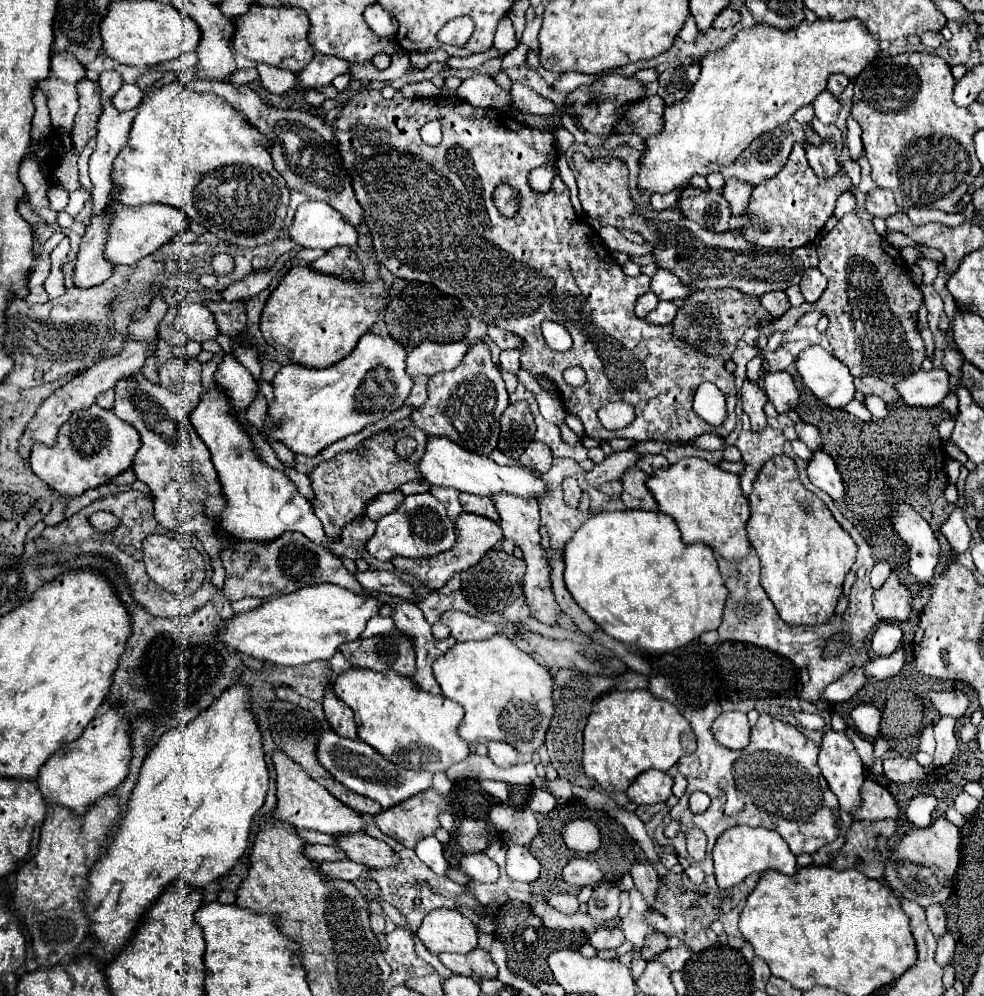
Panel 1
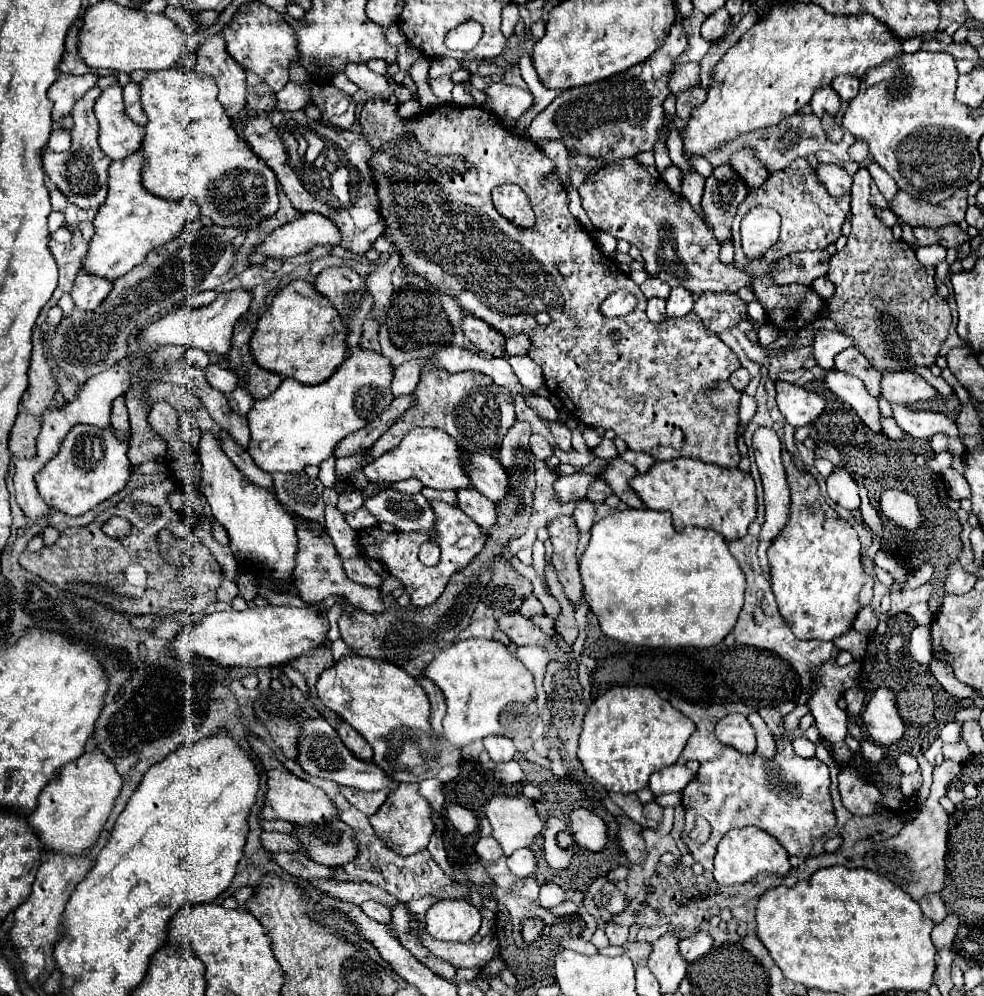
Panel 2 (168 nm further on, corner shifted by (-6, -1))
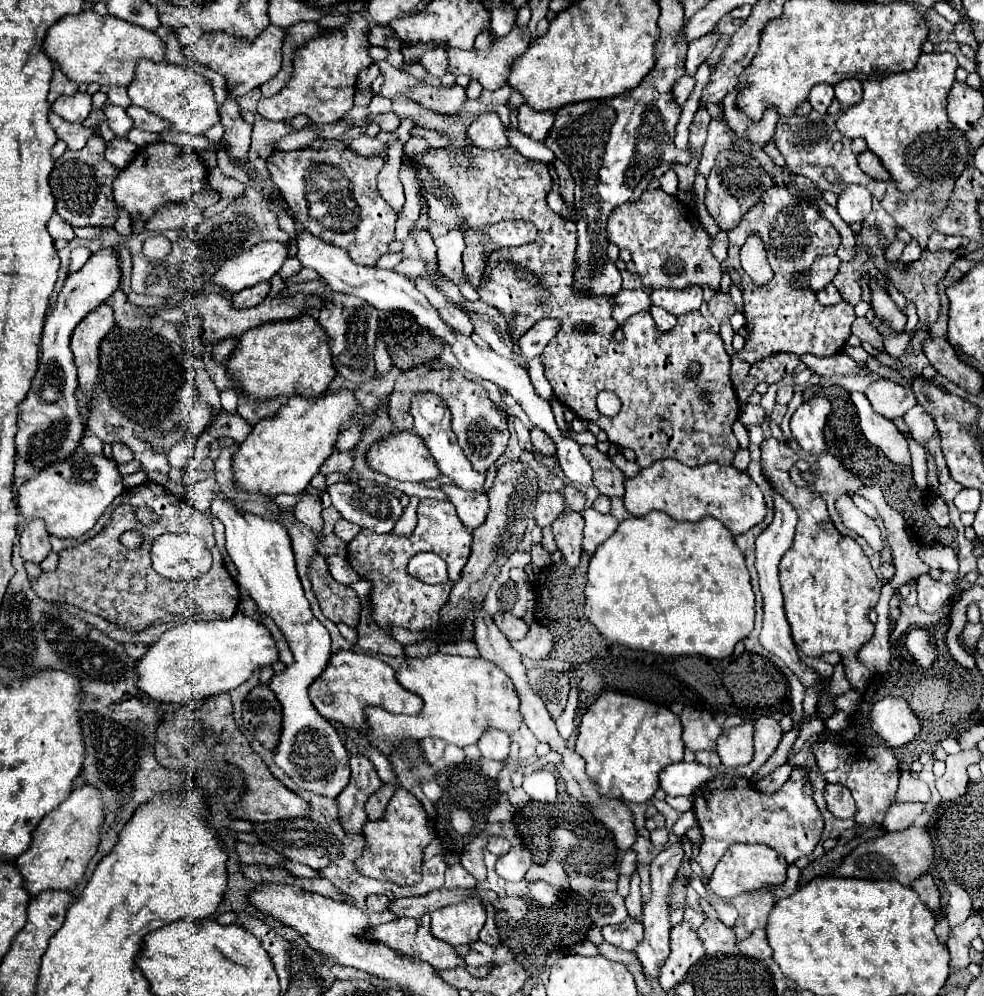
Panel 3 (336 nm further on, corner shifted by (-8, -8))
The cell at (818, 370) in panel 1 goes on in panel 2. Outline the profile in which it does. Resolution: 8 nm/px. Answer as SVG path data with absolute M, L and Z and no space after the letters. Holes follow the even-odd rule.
M830 371L824 377L826 387L842 401L846 401L856 413L858 417L864 421L864 425L874 431L874 433L882 433L882 425L880 425L880 407L878 407L878 399L874 399L864 383L848 373L842 371Z

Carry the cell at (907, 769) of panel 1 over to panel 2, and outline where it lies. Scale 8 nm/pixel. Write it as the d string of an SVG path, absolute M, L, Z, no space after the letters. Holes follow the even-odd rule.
M872 741L860 743L863 757L873 763L879 763L885 757L885 747L875 744Z

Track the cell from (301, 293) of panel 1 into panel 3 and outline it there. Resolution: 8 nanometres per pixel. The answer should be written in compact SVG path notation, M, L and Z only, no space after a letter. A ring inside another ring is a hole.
M310 312L296 316L296 320L292 318L292 320L286 320L286 322L268 322L266 326L262 324L258 328L250 328L248 332L244 332L238 338L236 350L232 352L232 358L228 360L228 370L232 374L232 380L236 382L234 388L244 390L254 400L280 398L280 396L288 398L292 394L300 394L300 396L306 396L306 398L320 396L328 390L330 382L336 376L328 344L330 344L330 338L328 338L326 330L320 326L320 322Z

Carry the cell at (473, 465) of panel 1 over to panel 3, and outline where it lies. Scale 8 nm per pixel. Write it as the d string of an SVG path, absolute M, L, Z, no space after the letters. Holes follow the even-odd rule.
M400 432L372 444L368 462L374 470L400 482L424 482L442 478L442 472L424 446L424 440L414 432Z

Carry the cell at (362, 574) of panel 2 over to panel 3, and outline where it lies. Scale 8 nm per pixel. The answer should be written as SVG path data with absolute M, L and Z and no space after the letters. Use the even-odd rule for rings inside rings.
M330 556L328 558L328 566L330 566L330 574L334 576L334 580L338 580L340 584L354 584L360 580L360 574L354 572L354 568L350 566L350 562L346 558L340 556Z

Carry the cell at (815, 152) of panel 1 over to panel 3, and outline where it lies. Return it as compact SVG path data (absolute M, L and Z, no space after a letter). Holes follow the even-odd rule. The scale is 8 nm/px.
M848 184L840 194L838 194L838 214L844 222L862 222L872 206L872 196L864 186L858 184Z

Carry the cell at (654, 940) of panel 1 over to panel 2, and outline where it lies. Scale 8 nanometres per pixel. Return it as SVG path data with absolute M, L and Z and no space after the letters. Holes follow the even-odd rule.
M628 941L628 943L624 943L624 953L636 965L646 965L650 951L652 951L652 945L650 943L642 943L642 941Z

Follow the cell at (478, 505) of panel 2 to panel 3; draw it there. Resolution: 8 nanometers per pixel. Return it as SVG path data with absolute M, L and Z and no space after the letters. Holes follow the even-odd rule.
M442 486L442 492L456 506L458 518L470 532L484 524L488 514L488 496L484 492L464 492L456 486Z

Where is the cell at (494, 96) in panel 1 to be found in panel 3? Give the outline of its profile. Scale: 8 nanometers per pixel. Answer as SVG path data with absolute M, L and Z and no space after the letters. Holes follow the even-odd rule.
M524 102L518 106L516 120L518 120L518 128L524 134L528 134L532 140L544 142L544 136L548 136L548 128L552 128L554 112L536 112Z

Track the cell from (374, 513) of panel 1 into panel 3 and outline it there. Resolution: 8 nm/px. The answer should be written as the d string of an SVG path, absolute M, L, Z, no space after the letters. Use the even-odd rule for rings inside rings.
M338 520L336 526L334 526L334 532L336 532L338 538L342 538L344 542L350 542L350 540L356 538L356 534L360 532L360 528L358 528L358 524L352 524L352 522L348 522L348 520Z

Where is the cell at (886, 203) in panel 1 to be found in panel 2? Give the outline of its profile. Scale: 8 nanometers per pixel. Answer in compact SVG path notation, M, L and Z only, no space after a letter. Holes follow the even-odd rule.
M954 189L954 193L942 201L942 205L930 205L928 201L918 201L908 193L898 193L890 203L890 209L912 227L944 227L950 223L960 223L966 213L968 191Z

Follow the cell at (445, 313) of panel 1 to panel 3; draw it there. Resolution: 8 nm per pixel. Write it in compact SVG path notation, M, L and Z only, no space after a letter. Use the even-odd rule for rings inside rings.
M392 310L380 318L380 326L388 354L396 368L408 370L438 358L442 340L416 324L410 314Z

